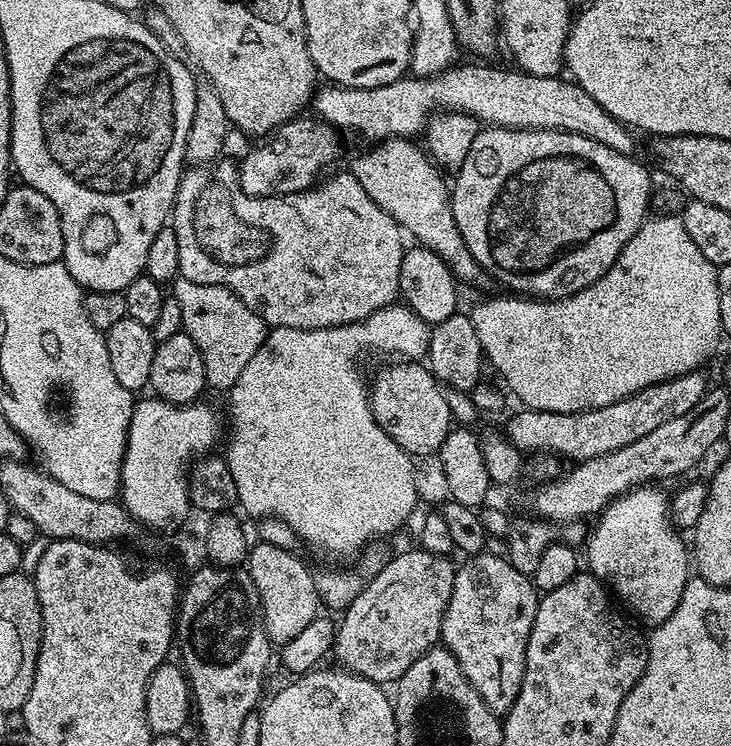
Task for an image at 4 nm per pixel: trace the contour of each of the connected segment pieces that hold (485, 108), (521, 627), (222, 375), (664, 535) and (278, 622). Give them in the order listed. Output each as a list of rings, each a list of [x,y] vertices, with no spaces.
[[[472,62],[476,64],[464,64],[459,66],[453,66],[448,68],[445,72],[440,72],[439,75],[428,78],[401,78],[390,82],[386,86],[374,86],[373,88],[342,88],[339,86],[329,87],[329,92],[321,91],[318,96],[318,104],[320,100],[320,112],[319,115],[323,117],[327,123],[337,126],[339,129],[350,128],[354,132],[361,132],[369,142],[385,141],[389,137],[407,137],[412,138],[417,135],[425,127],[426,119],[429,117],[430,111],[428,110],[432,106],[432,100],[437,100],[440,103],[439,107],[444,110],[453,110],[456,112],[464,112],[467,116],[474,116],[477,120],[483,122],[488,126],[499,126],[502,128],[555,128],[557,132],[573,132],[579,136],[585,136],[590,138],[594,142],[598,142],[602,146],[610,146],[610,150],[618,150],[625,154],[631,153],[633,150],[632,142],[628,134],[629,129],[625,125],[621,124],[619,120],[615,120],[609,112],[602,110],[602,106],[598,106],[598,102],[594,102],[594,98],[590,98],[590,94],[586,94],[586,90],[582,90],[579,84],[573,82],[568,78],[561,78],[560,76],[531,76],[528,72],[522,72],[519,70],[513,70],[508,68],[487,68],[487,63],[484,62]]]
[[[481,554],[468,559],[463,562],[461,568],[455,569],[456,577],[454,578],[454,586],[450,594],[450,602],[444,611],[444,621],[440,627],[440,634],[442,637],[443,647],[447,648],[452,653],[452,657],[458,662],[458,666],[466,674],[466,678],[474,686],[474,690],[478,690],[478,694],[482,698],[482,702],[486,702],[486,706],[497,714],[506,714],[514,706],[514,702],[518,698],[518,690],[524,681],[524,667],[526,666],[526,646],[530,638],[530,630],[534,626],[534,614],[536,613],[536,606],[538,603],[538,589],[531,579],[525,573],[514,570],[514,566],[503,555],[488,556],[489,554]]]
[[[180,278],[175,281],[174,295],[182,310],[182,331],[194,342],[204,363],[204,374],[209,389],[230,390],[238,382],[238,374],[246,370],[246,362],[270,335],[269,325],[238,294],[222,284],[199,284]]]
[[[641,486],[609,503],[608,507],[604,509],[602,515],[599,517],[600,525],[592,532],[592,537],[588,540],[588,556],[586,552],[586,564],[593,576],[598,577],[613,593],[616,592],[641,616],[642,619],[648,623],[648,626],[655,626],[666,622],[666,618],[670,618],[670,614],[674,614],[674,610],[678,606],[678,602],[682,598],[682,590],[686,586],[686,582],[690,579],[690,552],[684,549],[684,544],[679,540],[673,529],[670,527],[670,504],[660,492],[655,492],[655,487]]]
[[[256,542],[251,545],[246,557],[246,570],[252,575],[252,581],[258,590],[264,629],[269,641],[276,646],[290,642],[290,638],[297,636],[305,626],[310,626],[321,607],[313,569],[308,569],[295,554],[292,550]]]

